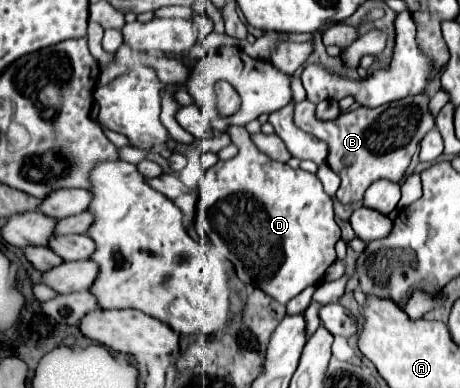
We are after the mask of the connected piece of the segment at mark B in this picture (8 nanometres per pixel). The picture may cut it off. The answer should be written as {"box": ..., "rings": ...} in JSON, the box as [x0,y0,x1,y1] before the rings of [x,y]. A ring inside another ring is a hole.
{"box":[293,92,435,204],"rings":[[[425,92],[393,102],[393,110],[387,110],[387,116],[339,116],[335,120],[321,122],[315,118],[315,104],[297,102],[293,118],[297,128],[329,144],[327,164],[341,178],[337,200],[343,204],[361,202],[365,190],[375,180],[387,178],[391,182],[399,182],[413,154],[417,152],[419,142],[435,126],[435,118],[429,112],[429,98]],[[417,124],[419,124],[419,136],[417,136]]]}

